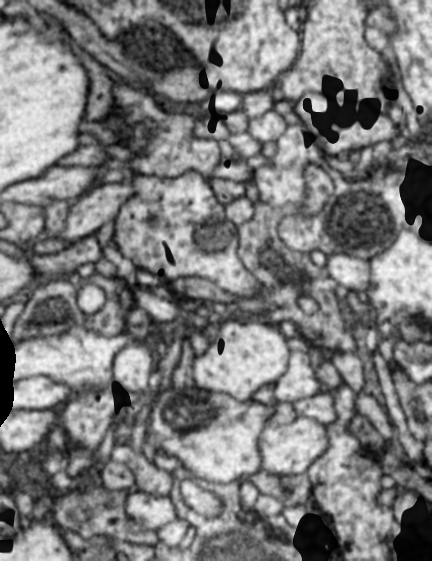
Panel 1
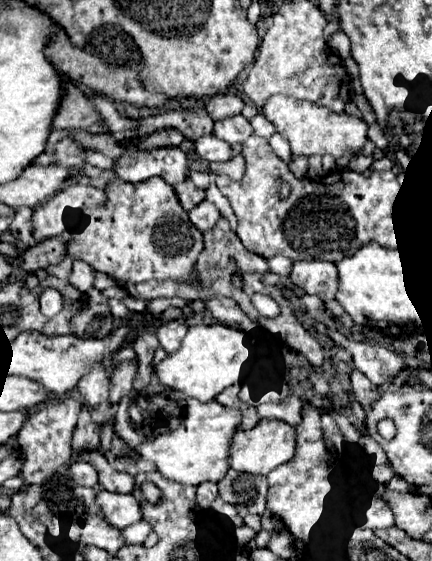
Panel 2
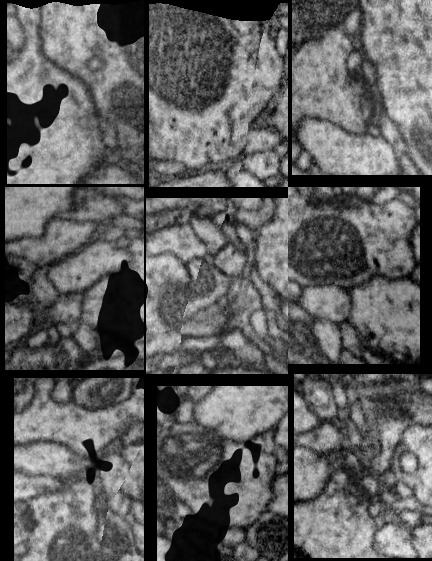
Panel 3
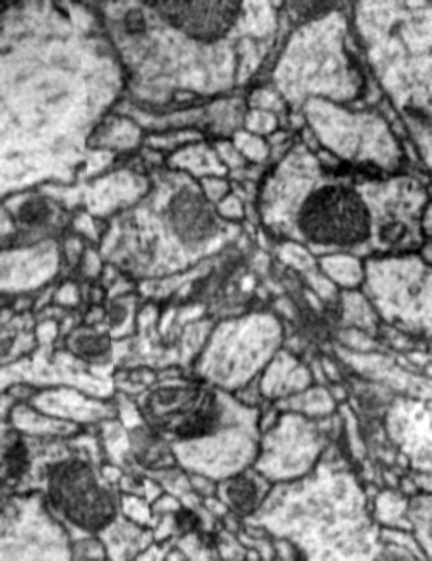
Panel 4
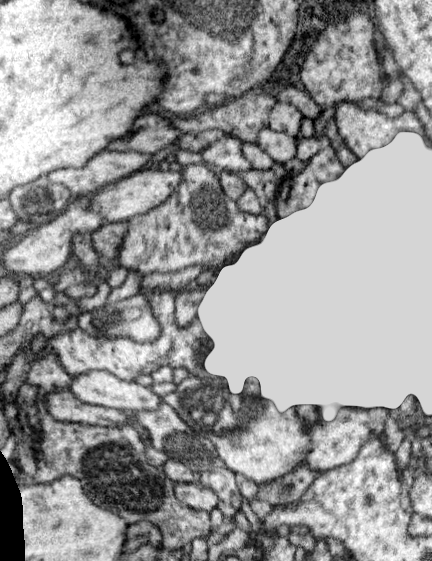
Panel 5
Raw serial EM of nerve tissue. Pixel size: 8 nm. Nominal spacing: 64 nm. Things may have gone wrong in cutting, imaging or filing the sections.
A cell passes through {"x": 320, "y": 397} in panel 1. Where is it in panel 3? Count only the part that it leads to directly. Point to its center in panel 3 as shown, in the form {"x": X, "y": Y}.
{"x": 327, "y": 438}

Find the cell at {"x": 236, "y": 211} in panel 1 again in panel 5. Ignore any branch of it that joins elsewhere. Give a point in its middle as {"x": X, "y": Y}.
{"x": 249, "y": 203}

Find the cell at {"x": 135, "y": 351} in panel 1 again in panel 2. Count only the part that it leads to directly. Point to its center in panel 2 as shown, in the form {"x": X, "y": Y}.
{"x": 94, "y": 387}

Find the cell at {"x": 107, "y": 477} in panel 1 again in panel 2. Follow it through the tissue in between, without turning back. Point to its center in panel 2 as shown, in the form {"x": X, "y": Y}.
{"x": 85, "y": 474}

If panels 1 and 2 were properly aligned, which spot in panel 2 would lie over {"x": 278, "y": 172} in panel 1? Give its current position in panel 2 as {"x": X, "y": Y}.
{"x": 238, "y": 175}

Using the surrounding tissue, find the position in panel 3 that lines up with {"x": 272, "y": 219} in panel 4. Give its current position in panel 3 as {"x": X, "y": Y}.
{"x": 274, "y": 274}

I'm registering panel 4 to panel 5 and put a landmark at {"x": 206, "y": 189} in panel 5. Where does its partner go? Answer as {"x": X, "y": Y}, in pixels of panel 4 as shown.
{"x": 187, "y": 194}

